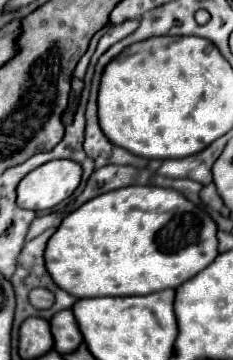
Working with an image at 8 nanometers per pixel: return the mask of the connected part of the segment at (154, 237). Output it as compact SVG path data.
M127 186L97 196L71 212L47 242L47 270L55 284L77 298L137 296L177 288L217 258L217 224L181 192L157 186Z

